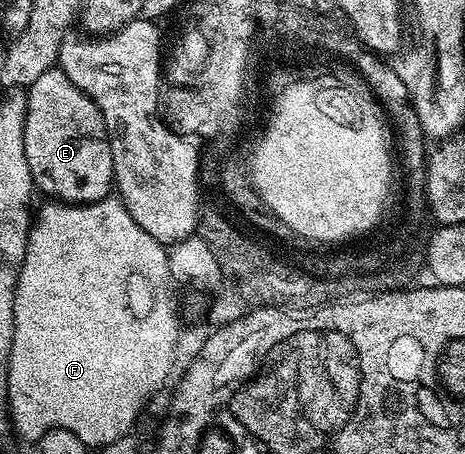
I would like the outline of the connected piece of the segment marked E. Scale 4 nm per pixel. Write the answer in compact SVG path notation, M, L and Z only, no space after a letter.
M56 67L45 71L45 75L37 78L37 83L26 86L27 114L23 138L25 139L25 159L31 168L31 180L34 188L48 193L48 198L69 205L88 205L99 201L112 192L115 172L113 171L113 155L111 143L107 135L107 127L99 108L91 99L82 93L73 83L69 83L69 75Z

